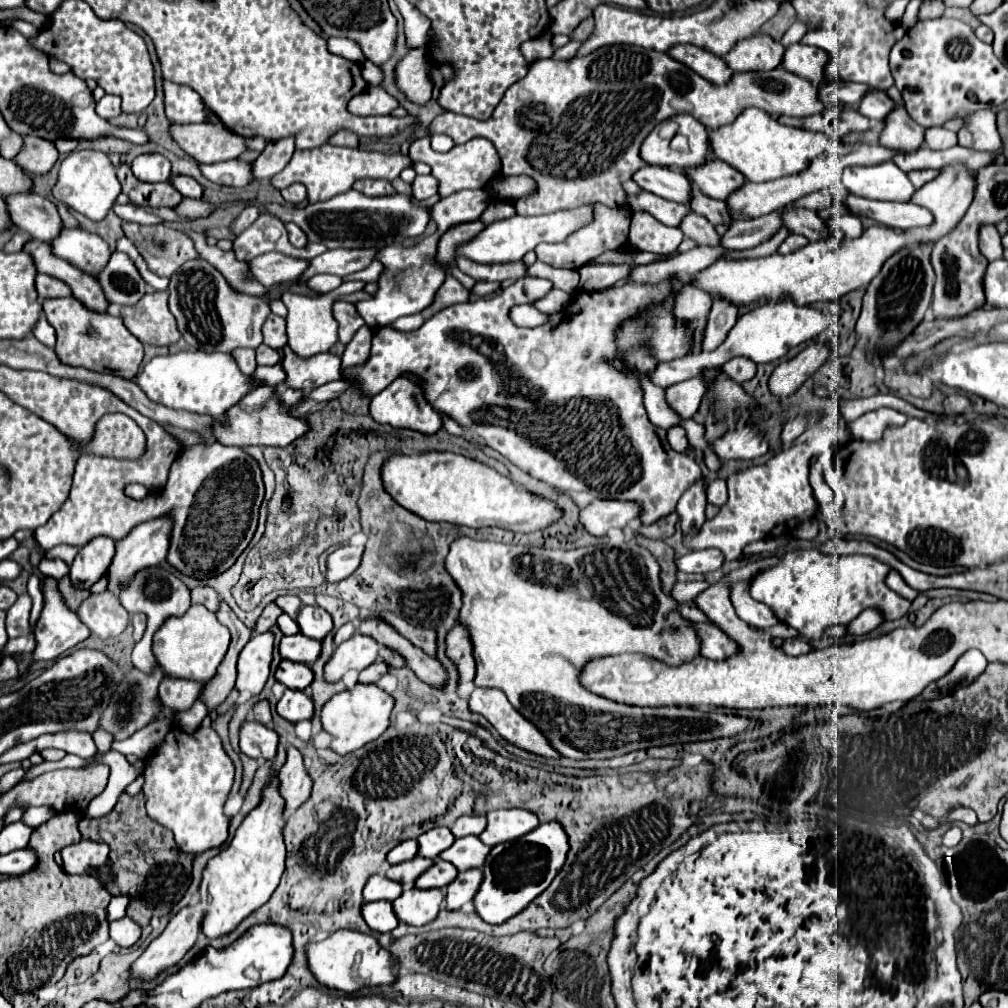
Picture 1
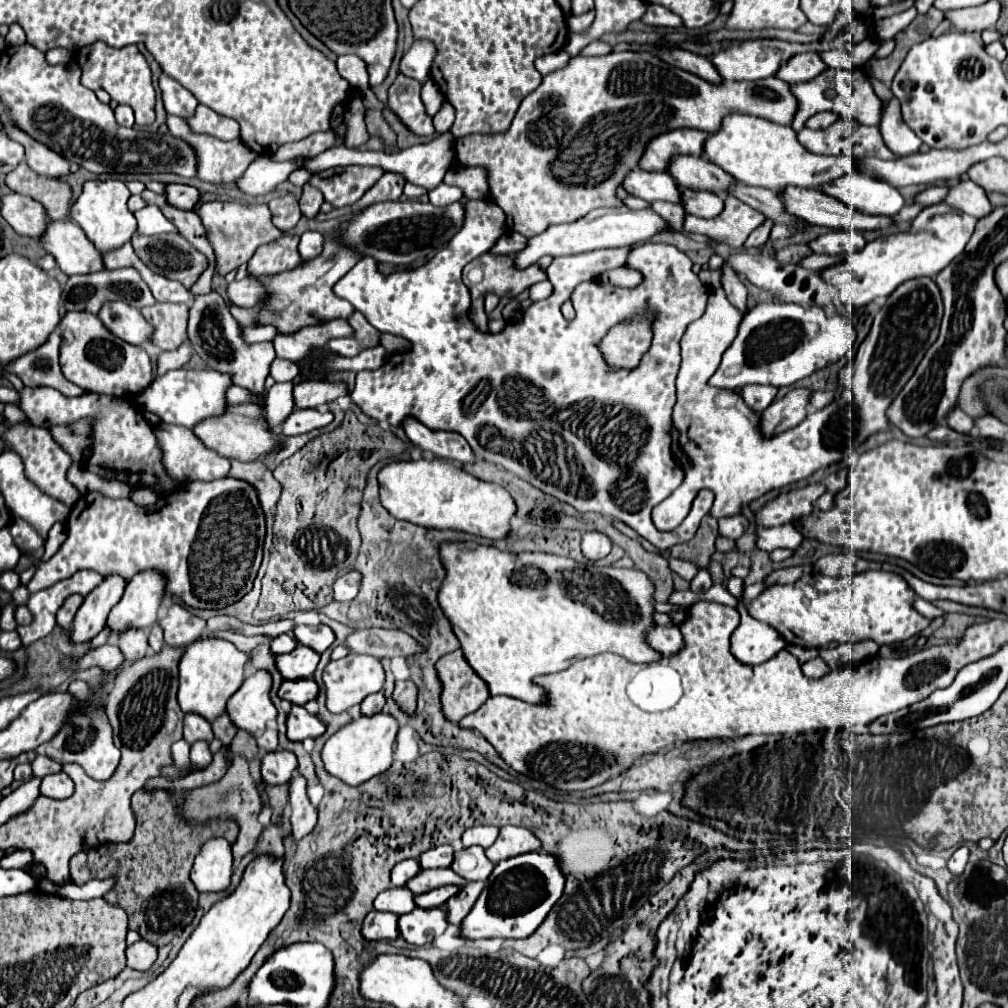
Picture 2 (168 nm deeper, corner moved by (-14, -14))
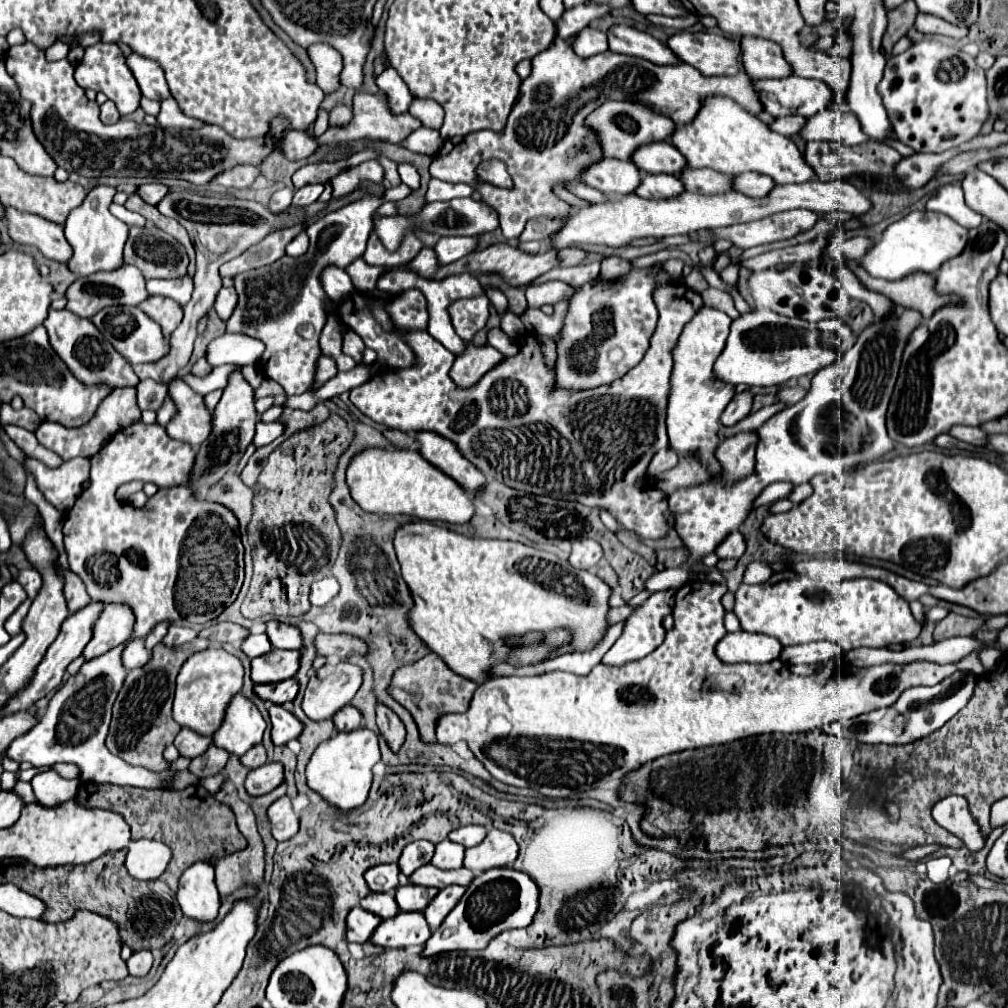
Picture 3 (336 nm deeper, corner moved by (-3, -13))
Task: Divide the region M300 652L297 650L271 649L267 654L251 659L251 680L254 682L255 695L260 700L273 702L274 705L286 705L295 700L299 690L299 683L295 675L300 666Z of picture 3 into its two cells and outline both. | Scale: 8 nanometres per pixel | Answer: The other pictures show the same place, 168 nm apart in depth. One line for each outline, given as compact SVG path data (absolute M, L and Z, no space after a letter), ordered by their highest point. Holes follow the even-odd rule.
M271 649L251 659L251 680L254 684L273 684L295 677L300 666L297 650Z
M296 678L275 682L273 684L254 684L253 690L260 700L273 702L274 705L286 705L286 702L295 700L299 690Z

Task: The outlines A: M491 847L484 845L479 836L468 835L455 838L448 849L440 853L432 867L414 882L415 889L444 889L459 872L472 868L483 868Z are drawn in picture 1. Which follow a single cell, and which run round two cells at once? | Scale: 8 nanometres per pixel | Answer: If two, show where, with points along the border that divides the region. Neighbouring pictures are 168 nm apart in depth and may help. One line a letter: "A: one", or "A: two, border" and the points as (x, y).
A: two, border (439, 858), (447, 860), (458, 872)

